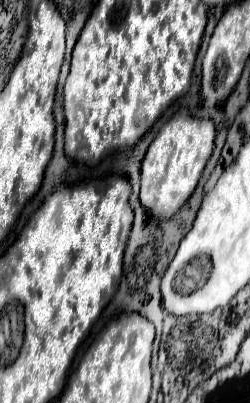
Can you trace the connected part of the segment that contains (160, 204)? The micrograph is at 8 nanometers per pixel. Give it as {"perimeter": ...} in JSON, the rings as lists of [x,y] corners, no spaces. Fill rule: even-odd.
{"perimeter":[[[179,110],[165,122],[151,142],[141,166],[141,204],[159,218],[171,218],[193,194],[203,168],[215,150],[215,124],[209,118],[195,118]]]}

